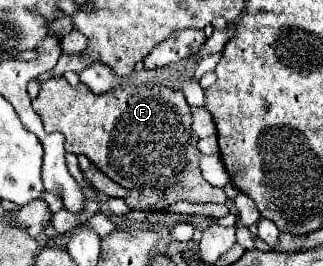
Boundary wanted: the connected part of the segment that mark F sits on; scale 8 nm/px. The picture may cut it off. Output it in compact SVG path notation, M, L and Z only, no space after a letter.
M64 77L48 79L40 85L38 97L32 101L34 111L40 115L46 133L62 133L66 137L66 151L86 155L104 175L118 185L128 187L126 205L130 211L164 211L176 201L190 203L226 203L226 193L210 185L200 171L198 135L192 131L192 111L184 95L166 85L124 85L106 95L96 95L84 83L72 87Z

